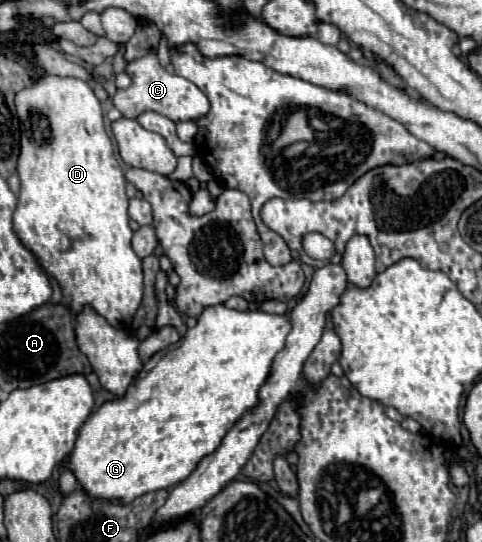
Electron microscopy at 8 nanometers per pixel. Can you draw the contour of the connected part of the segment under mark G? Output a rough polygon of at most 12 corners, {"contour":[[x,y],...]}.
{"contour":[[206,307],[68,467],[130,503],[186,481],[260,403],[286,315]]}

